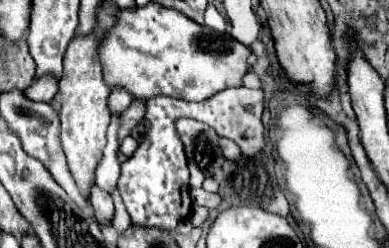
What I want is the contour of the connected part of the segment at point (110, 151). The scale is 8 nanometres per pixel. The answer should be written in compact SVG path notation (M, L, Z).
M111 115L111 123L107 129L107 145L103 149L103 159L97 165L95 171L95 183L97 187L101 187L103 191L107 191L111 195L111 191L117 185L119 179L119 159L117 159L117 147L119 147L119 127L121 127L121 115Z

